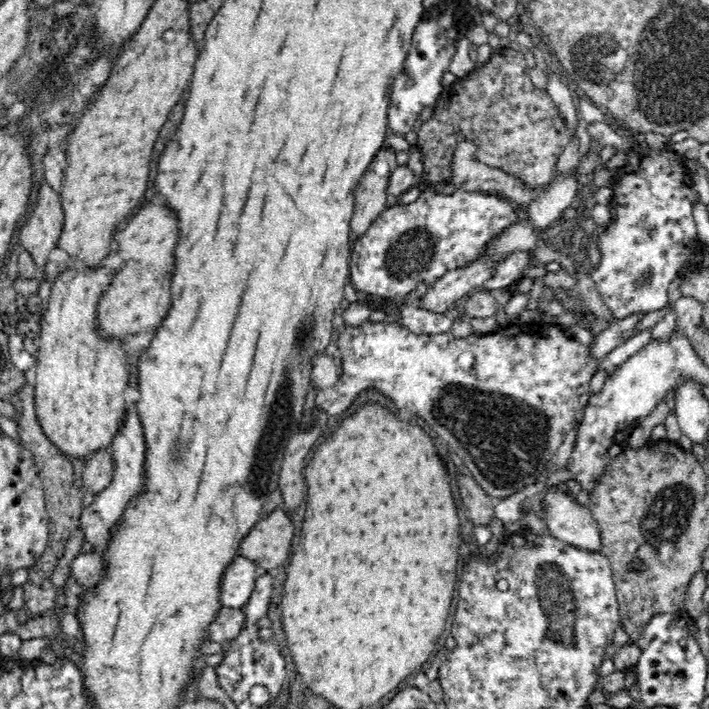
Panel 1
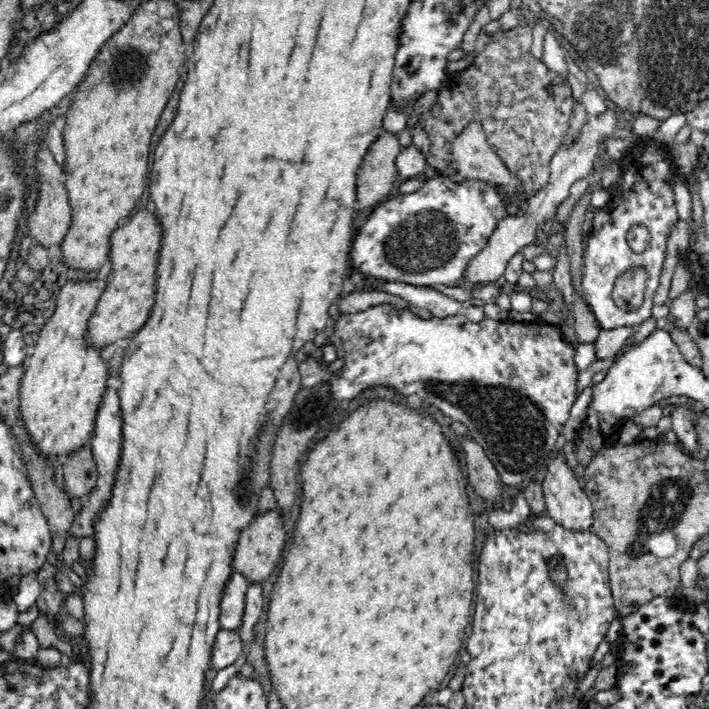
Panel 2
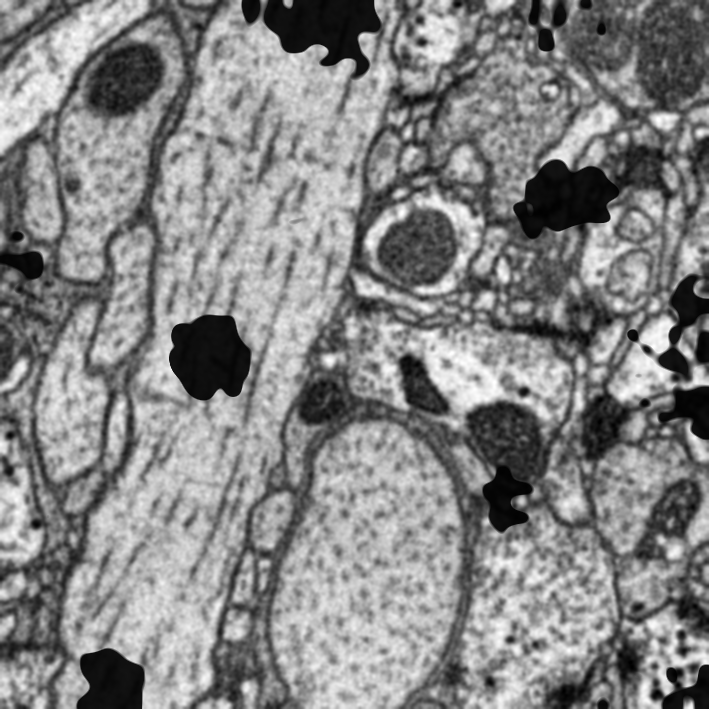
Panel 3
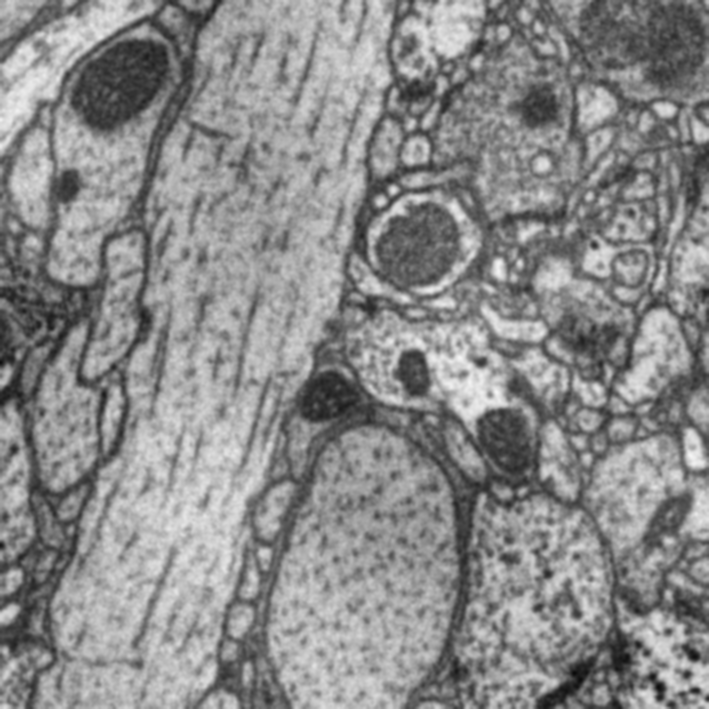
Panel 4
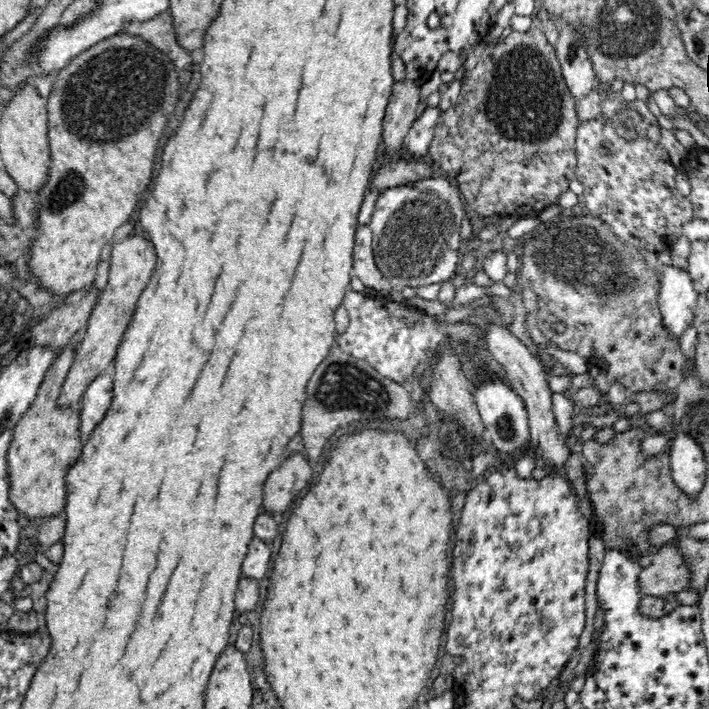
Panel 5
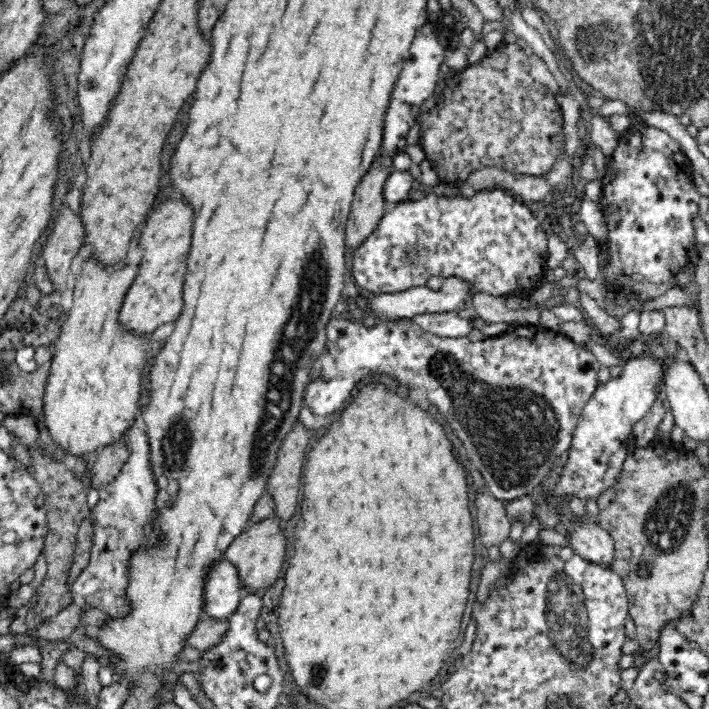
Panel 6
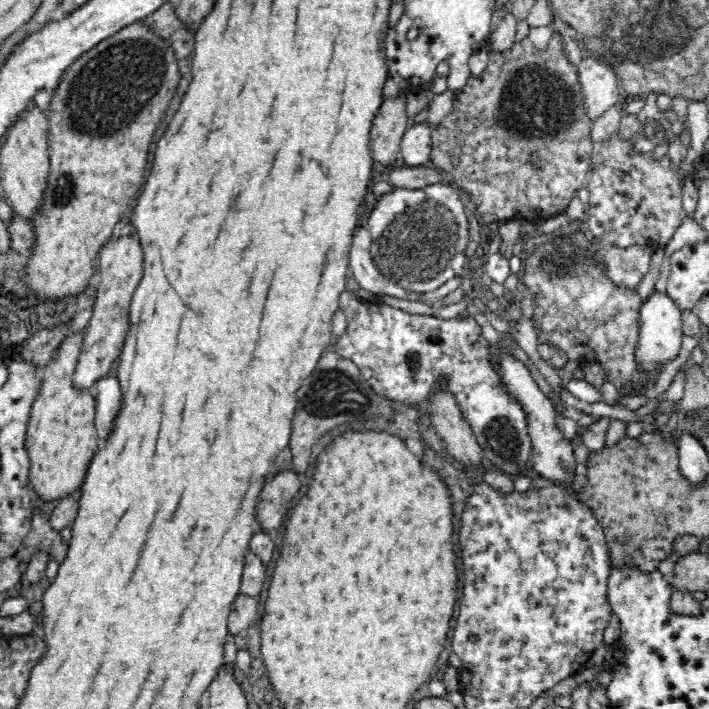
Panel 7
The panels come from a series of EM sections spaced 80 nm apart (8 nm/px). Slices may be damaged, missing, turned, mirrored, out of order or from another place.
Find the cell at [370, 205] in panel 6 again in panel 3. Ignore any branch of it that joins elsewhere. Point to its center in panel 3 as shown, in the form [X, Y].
[382, 172]

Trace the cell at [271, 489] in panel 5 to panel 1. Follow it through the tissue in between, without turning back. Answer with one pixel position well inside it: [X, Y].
[267, 546]

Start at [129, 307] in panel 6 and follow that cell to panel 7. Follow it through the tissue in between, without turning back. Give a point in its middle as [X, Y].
[120, 262]

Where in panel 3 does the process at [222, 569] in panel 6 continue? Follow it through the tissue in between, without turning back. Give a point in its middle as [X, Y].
[243, 589]

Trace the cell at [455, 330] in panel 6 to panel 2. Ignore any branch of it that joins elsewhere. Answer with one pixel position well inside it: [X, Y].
[441, 307]

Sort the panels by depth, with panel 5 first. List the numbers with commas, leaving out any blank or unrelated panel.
5, 7, 4, 3, 2, 1, 6

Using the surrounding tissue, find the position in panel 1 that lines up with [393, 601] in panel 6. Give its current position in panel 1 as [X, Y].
[388, 590]

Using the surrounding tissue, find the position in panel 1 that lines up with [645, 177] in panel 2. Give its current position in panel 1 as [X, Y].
[650, 179]

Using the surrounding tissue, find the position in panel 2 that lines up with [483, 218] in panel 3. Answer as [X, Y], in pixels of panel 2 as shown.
[490, 213]

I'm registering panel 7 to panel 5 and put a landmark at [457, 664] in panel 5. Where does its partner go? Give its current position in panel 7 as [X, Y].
[468, 643]

